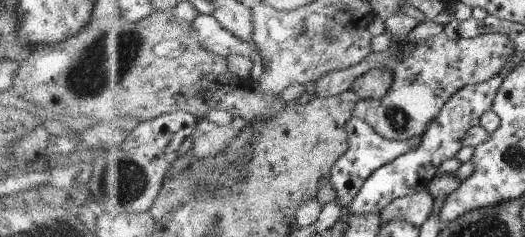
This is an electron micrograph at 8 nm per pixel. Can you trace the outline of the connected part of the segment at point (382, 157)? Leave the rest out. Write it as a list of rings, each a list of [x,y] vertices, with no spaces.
[[[355,116],[348,122],[347,130],[350,147],[333,166],[331,178],[331,186],[337,191],[337,199],[340,201],[343,212],[353,206],[358,190],[363,186],[365,180],[373,174],[374,170],[410,151],[412,147],[419,145],[422,140],[422,138],[409,138],[407,142],[401,142],[383,138],[363,119]]]

